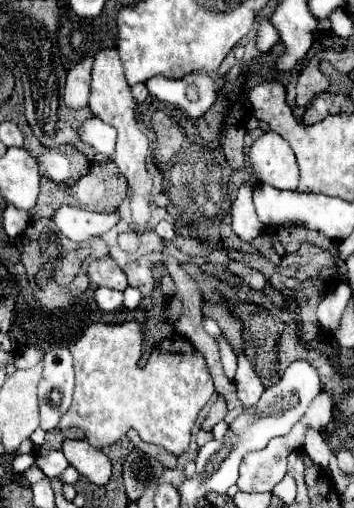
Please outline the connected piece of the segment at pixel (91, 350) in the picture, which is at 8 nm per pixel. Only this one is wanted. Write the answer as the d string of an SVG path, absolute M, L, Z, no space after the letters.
M137 320L126 321L122 324L93 323L86 332L70 344L70 354L76 370L76 388L74 402L70 410L62 416L58 430L78 428L86 434L88 442L96 448L104 448L114 444L128 430L136 430L144 442L166 448L168 452L180 456L190 442L190 432L196 422L198 412L210 400L215 388L212 377L203 356L198 356L196 348L192 348L190 340L184 336L164 340L148 358L146 366L138 366L144 349L142 325Z

